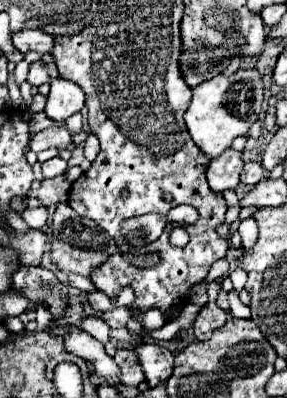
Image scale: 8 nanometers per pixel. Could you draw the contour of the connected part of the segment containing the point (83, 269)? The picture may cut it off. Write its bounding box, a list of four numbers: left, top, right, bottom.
[50,203,116,277]

